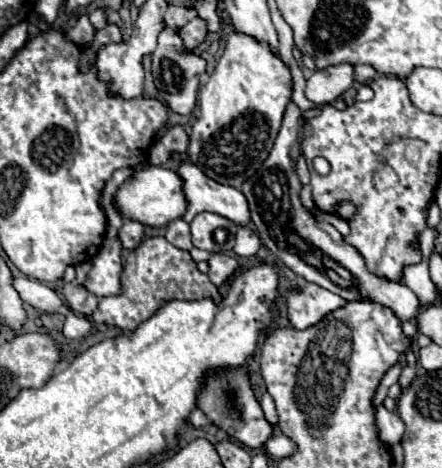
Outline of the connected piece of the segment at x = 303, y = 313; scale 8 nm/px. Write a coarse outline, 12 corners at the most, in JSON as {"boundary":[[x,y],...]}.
{"boundary":[[317,284],[285,294],[293,328],[305,330],[347,302]]}

